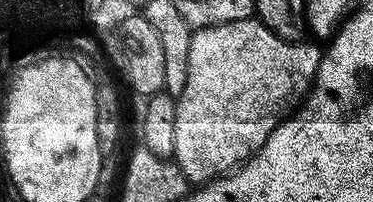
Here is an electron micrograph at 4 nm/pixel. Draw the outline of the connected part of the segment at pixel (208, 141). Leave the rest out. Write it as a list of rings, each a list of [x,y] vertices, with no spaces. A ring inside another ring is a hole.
[[[252,17],[233,21],[232,23],[222,23],[212,27],[200,27],[192,34],[191,44],[189,45],[189,73],[185,77],[185,89],[177,97],[175,108],[177,109],[177,130],[173,140],[175,154],[174,163],[181,169],[181,173],[187,178],[188,184],[206,185],[213,179],[218,179],[221,175],[226,175],[242,167],[247,160],[252,159],[259,150],[265,145],[265,141],[277,129],[282,120],[288,118],[302,104],[307,97],[307,92],[311,90],[315,82],[315,74],[319,68],[319,63],[323,60],[323,51],[320,44],[307,43],[308,41],[292,41],[283,39],[279,35],[272,33],[264,23],[259,22],[258,18]]]

